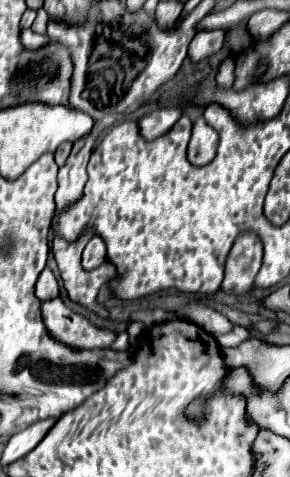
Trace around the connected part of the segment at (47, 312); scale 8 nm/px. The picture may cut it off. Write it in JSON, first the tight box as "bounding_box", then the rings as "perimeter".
{"bounding_box":[42,297,114,349],"perimeter":[[[60,297],[42,303],[42,321],[56,341],[74,349],[108,349],[114,343],[114,333],[94,327],[88,319],[72,313]]]}

